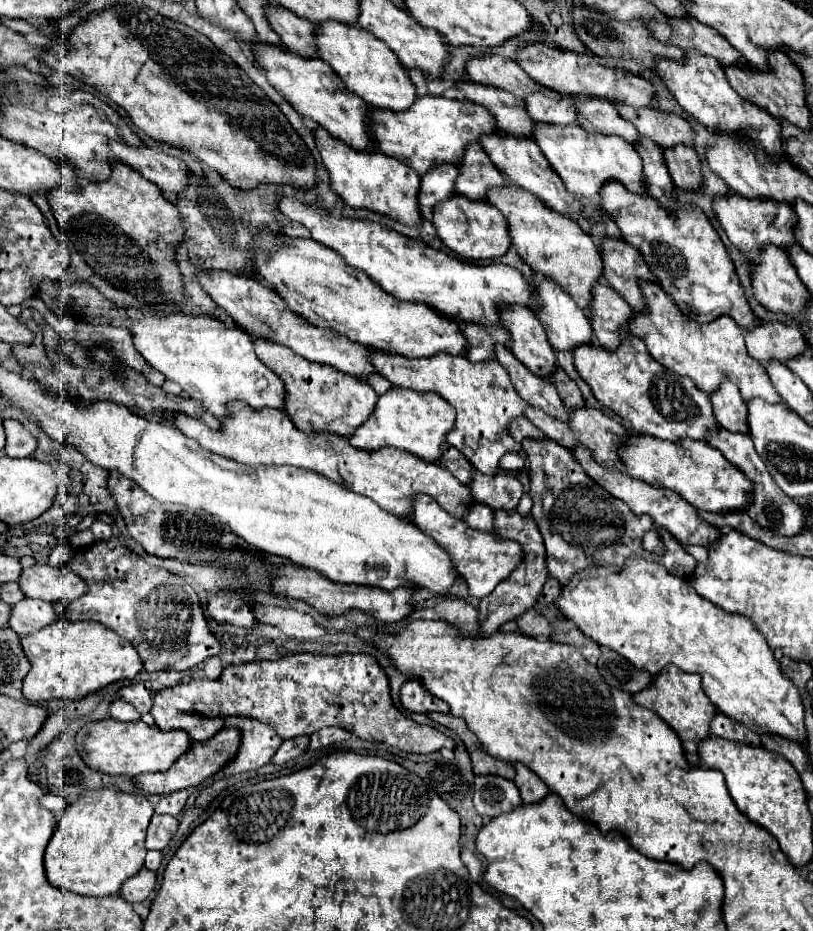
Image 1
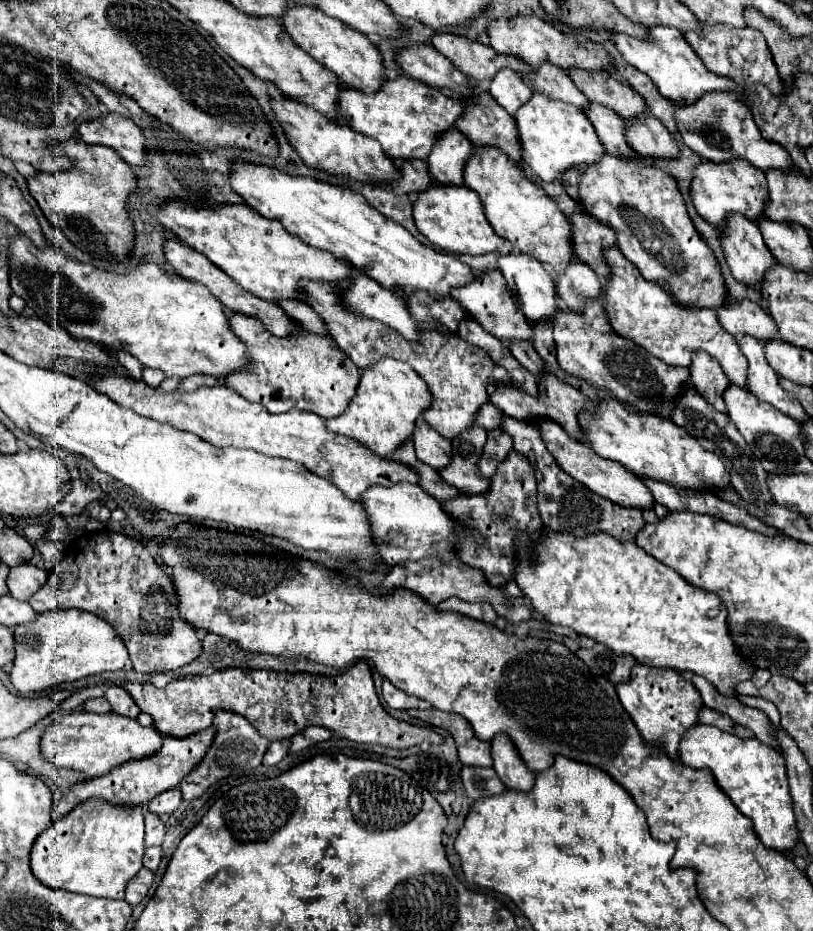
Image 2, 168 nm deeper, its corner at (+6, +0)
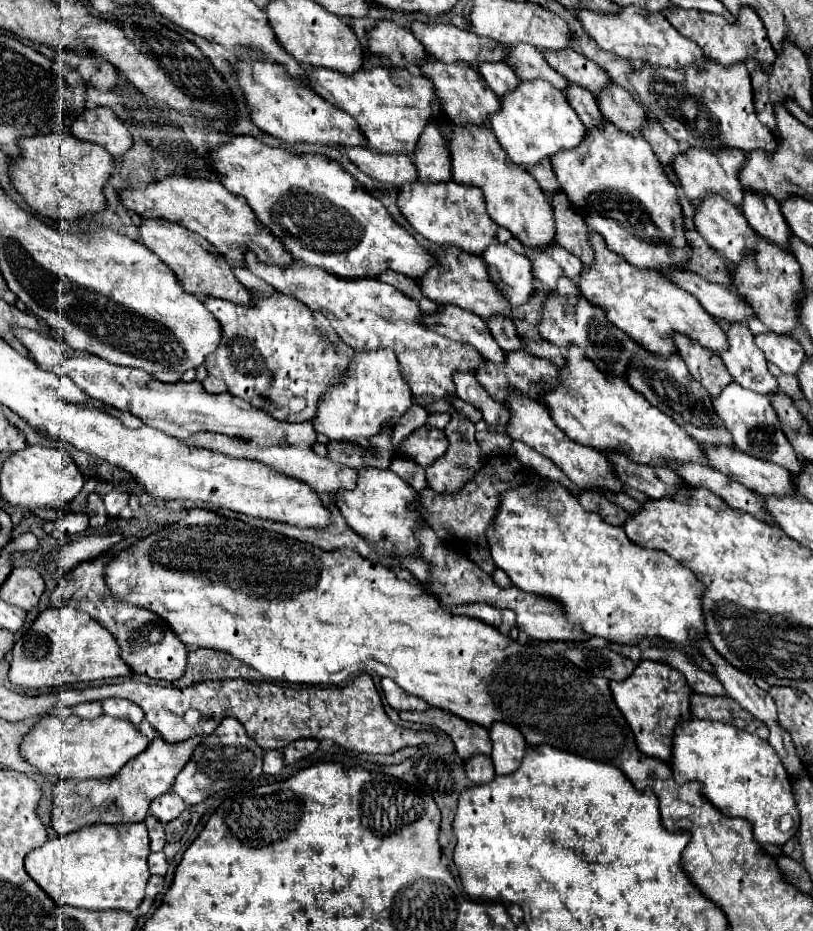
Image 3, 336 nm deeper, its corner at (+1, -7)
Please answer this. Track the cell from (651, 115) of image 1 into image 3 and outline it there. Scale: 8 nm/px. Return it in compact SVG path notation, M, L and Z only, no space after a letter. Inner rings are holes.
M542 49L548 65L556 69L562 77L566 77L568 83L582 85L584 89L598 93L602 91L608 83L610 77L602 67L598 67L594 61L584 57L582 53L576 53L574 49L558 49L558 51L548 51Z

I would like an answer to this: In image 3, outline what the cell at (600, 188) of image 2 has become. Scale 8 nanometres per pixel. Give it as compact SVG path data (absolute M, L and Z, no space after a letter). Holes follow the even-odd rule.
M604 121L602 129L588 129L578 147L556 153L550 163L572 209L604 237L614 253L638 269L664 271L686 263L690 251L676 189L642 135L634 137Z

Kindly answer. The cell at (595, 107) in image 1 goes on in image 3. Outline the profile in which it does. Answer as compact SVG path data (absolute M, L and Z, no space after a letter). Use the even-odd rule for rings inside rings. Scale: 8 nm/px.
M526 43L512 45L512 47L508 47L508 57L504 63L510 65L522 81L546 79L560 91L564 91L568 85L568 81L546 63L546 59L542 57L542 51L538 47L532 47Z

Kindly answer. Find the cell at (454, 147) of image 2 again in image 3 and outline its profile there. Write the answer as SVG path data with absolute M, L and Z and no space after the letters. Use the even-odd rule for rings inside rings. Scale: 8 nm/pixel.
M426 125L422 137L412 151L412 163L418 171L418 181L422 183L438 183L450 181L450 153L446 151L446 143L436 125Z

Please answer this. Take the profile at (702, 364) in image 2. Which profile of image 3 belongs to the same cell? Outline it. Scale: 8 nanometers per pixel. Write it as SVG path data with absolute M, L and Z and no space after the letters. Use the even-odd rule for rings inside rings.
M674 333L674 343L678 355L688 365L690 375L696 381L700 381L712 397L718 397L716 393L722 391L732 381L730 373L726 373L726 367L722 365L722 359L714 351L698 345L692 339L686 339L680 333Z

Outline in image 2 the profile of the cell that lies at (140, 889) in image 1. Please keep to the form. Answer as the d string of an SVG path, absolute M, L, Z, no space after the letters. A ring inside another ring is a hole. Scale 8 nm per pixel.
M141 868L137 872L137 876L133 876L127 884L127 890L125 890L125 902L129 902L131 906L137 906L149 892L149 886L153 882L153 872L151 870L145 870Z

